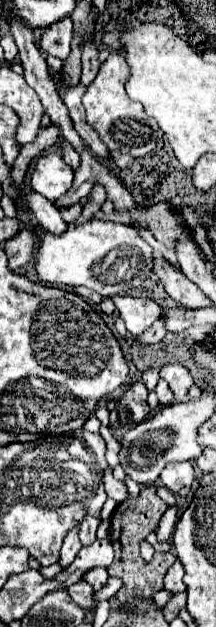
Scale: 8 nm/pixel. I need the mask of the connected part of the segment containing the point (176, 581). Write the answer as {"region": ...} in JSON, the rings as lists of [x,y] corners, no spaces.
{"region":[[[176,560],[174,566],[168,570],[166,578],[164,578],[164,588],[170,590],[170,592],[186,592],[186,584],[182,582],[182,576],[184,576],[184,570],[182,570],[182,564]]]}

